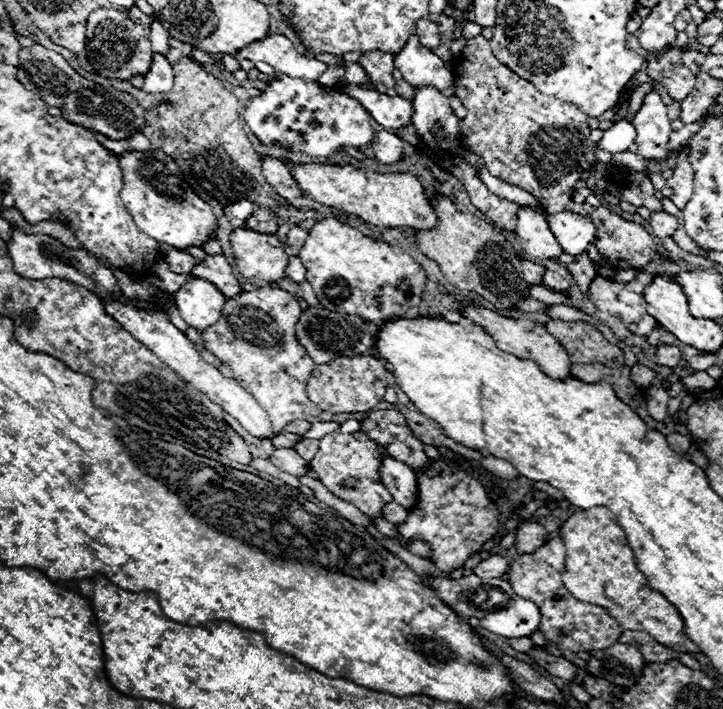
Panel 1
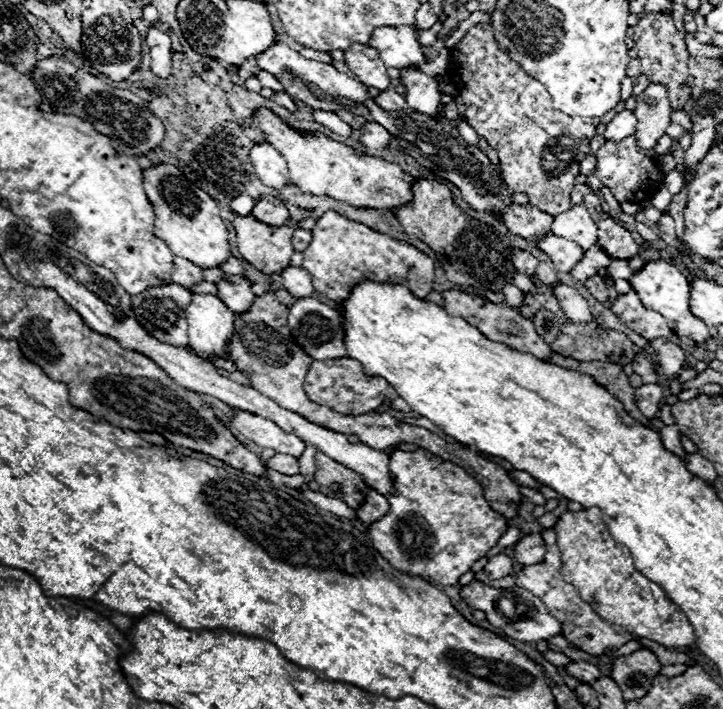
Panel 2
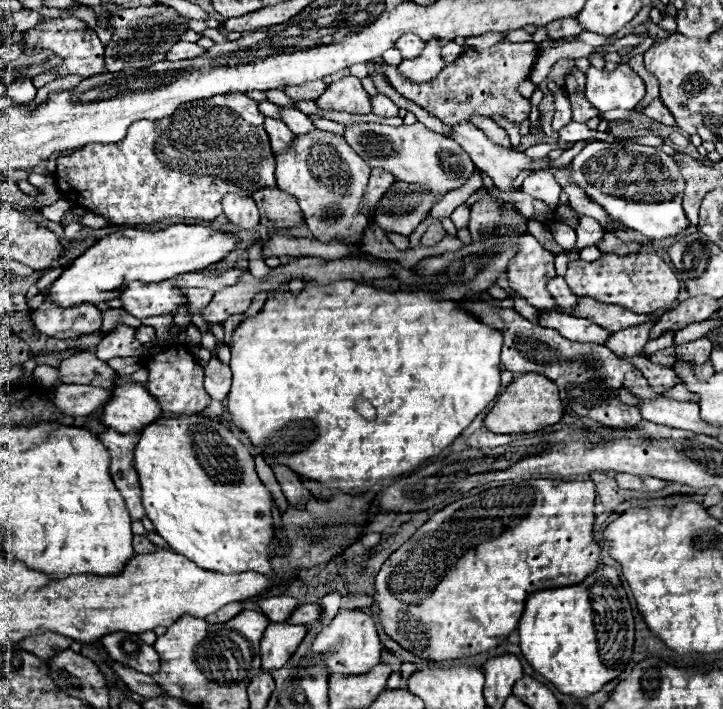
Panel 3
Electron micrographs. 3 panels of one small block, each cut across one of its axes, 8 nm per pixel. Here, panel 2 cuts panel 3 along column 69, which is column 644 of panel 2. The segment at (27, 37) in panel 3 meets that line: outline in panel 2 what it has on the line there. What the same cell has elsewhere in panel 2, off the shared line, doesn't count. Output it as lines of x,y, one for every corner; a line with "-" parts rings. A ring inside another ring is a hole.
654,12
654,14
646,14
644,18
640,18
640,22
632,28
634,36
632,40
636,42
636,52
640,58
640,66
642,66
642,74
648,76
650,82
658,82
658,84
666,84
666,90
670,92
670,106
672,110
682,110
682,106
686,104
686,100
690,98
690,88
692,88
692,76
688,72
688,50
684,44
682,34
676,30
672,16
668,16
666,12

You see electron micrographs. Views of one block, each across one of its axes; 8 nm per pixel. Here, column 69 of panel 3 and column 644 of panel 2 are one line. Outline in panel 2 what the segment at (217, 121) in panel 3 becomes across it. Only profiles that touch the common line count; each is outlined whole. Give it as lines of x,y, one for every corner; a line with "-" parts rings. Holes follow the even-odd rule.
634,136
622,140
622,142
606,142
598,152
596,152
596,176
602,180
606,188
614,194
618,202
634,202
640,204
644,200
650,200
662,186
662,170
654,164
650,156
646,156
636,144

